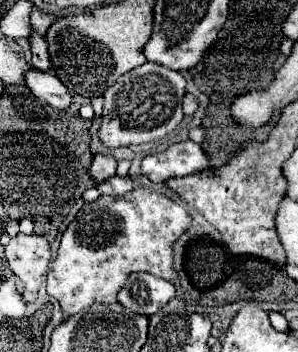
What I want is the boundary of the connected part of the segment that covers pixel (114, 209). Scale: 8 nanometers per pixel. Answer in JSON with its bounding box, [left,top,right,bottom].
[47,188,191,314]

